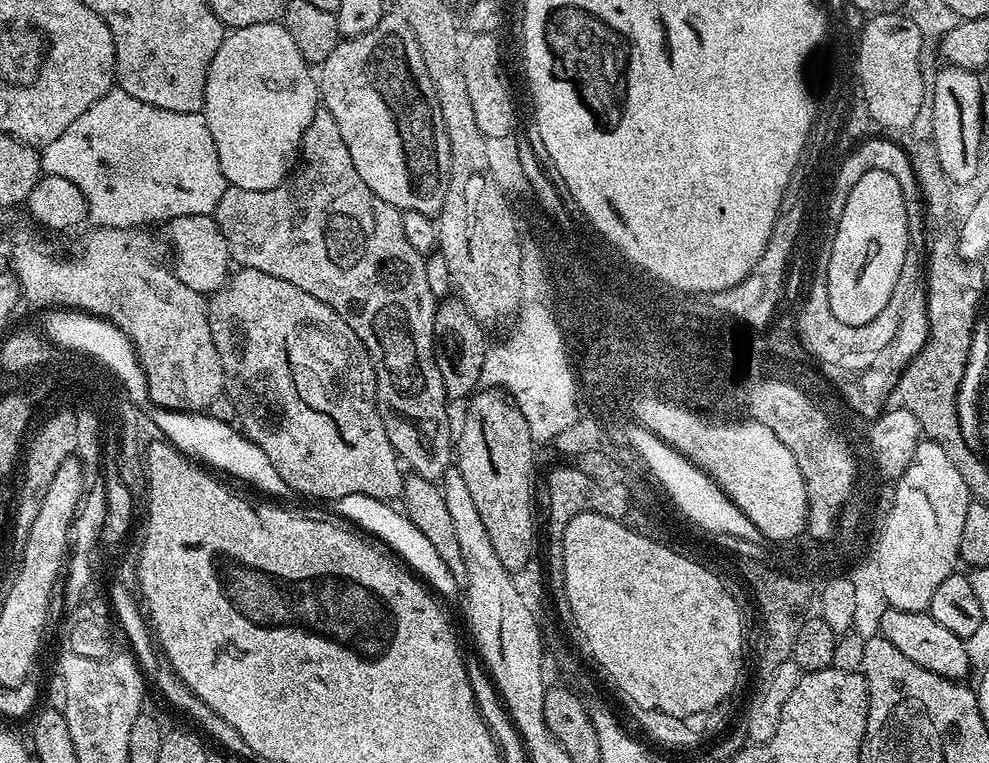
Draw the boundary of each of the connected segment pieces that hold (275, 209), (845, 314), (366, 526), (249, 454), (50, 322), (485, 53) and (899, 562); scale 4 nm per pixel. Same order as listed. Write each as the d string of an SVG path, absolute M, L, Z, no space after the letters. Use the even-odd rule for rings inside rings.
M317 107L310 126L306 126L298 163L281 184L261 192L247 192L241 188L229 186L222 194L222 202L218 202L214 215L222 230L222 238L226 238L228 252L239 267L262 270L262 274L274 274L274 278L282 278L282 282L291 282L294 286L298 286L298 290L306 290L306 294L314 294L314 298L318 298L318 302L326 302L326 306L330 306L338 314L342 314L342 318L350 326L350 330L354 330L354 334L358 334L362 346L372 359L372 369L376 375L376 408L386 426L386 434L394 446L396 455L407 467L408 464L412 467L411 471L415 475L424 480L439 481L454 460L454 428L448 425L450 401L443 388L443 378L437 364L438 352L432 349L438 297L430 290L430 282L426 282L424 256L418 250L414 250L414 246L410 246L406 233L402 230L401 209L390 206L390 202L382 202L382 198L378 198L378 194L374 194L374 190L370 190L370 186L366 186L366 182L362 182L358 170L354 170L350 150L346 150L346 142L342 142L342 134L338 130L338 122L334 122L334 114L330 114L330 110L326 107Z
M870 170L855 182L842 209L828 268L828 301L838 322L862 326L886 307L894 294L908 249L908 215L902 186L886 170Z
M350 494L344 498L335 501L334 508L349 523L356 525L361 531L367 535L380 538L380 541L391 553L394 553L411 571L414 571L425 583L439 596L443 596L452 600L460 592L460 584L458 578L446 566L445 562L435 551L435 547L427 540L426 534L422 534L420 530L412 522L408 516L400 511L392 508L391 503L385 500L370 498L364 494Z
M150 406L144 413L150 418L152 426L162 432L161 437L189 459L194 459L215 471L225 472L222 473L225 477L241 479L241 483L249 489L257 493L265 492L268 495L265 497L280 498L276 496L289 495L290 489L286 486L286 481L280 477L278 469L271 465L270 458L263 453L261 447L246 439L235 425L216 420L207 412L180 412L176 409Z
M49 308L42 313L42 332L45 339L55 347L66 346L94 346L94 356L108 370L110 370L126 388L146 386L145 374L141 370L140 360L137 358L136 348L128 336L116 324L110 323L99 316L90 315L80 309Z
M477 32L473 40L463 45L462 70L466 77L466 90L470 94L470 107L474 110L474 122L478 122L478 130L488 137L489 141L504 140L512 132L516 124L516 108L512 105L512 92L508 89L508 80L504 77L504 60L500 57L500 44L490 32Z
M922 440L910 467L880 544L880 570L885 592L892 599L889 608L927 612L934 590L961 563L962 526L970 497L962 474L958 474L950 456L937 443Z

